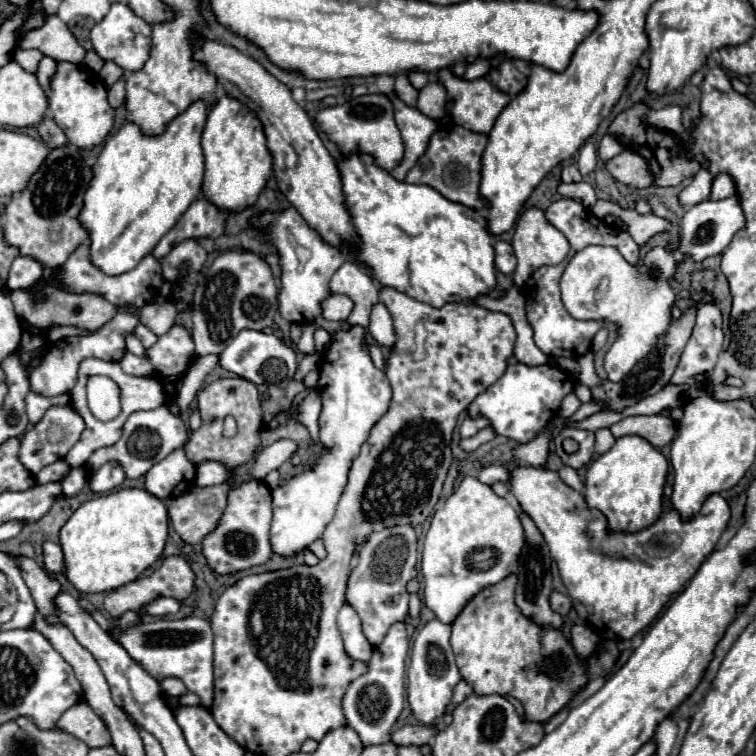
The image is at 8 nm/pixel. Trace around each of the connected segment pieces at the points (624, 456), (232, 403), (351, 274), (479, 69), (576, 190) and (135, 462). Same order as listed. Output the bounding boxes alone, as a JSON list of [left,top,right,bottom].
[[585,434,667,532],[185,376,263,472],[329,262,379,328],[463,58,491,80],[557,182,595,208],[87,406,187,480]]

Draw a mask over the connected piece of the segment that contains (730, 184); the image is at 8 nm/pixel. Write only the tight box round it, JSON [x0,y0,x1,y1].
[711,172,735,200]

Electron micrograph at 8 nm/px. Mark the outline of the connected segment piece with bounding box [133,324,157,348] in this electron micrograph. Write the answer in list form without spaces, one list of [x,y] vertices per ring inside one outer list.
[[[139,324],[137,328],[135,328],[135,332],[133,332],[141,342],[143,342],[143,346],[145,348],[149,348],[149,346],[153,346],[155,342],[157,342],[157,336],[147,328],[147,326],[143,326],[143,324]]]

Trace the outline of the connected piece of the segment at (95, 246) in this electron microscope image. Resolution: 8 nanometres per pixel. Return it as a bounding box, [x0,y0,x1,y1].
[79,100,209,274]

